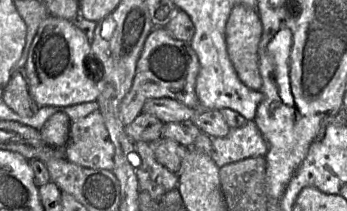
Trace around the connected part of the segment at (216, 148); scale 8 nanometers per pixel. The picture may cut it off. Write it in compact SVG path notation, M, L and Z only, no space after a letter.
M254 120L244 126L230 128L225 137L210 137L211 158L218 168L249 157L265 157L268 144Z

